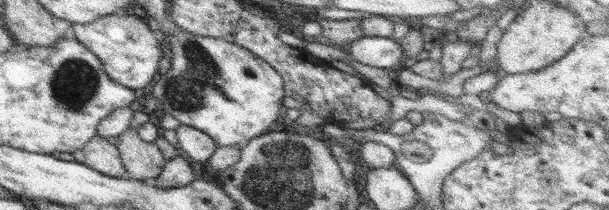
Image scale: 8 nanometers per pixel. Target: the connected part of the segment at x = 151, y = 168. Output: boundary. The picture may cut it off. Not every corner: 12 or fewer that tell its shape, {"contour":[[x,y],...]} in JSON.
{"contour":[[131,127],[115,146],[125,174],[152,181],[166,161]]}

